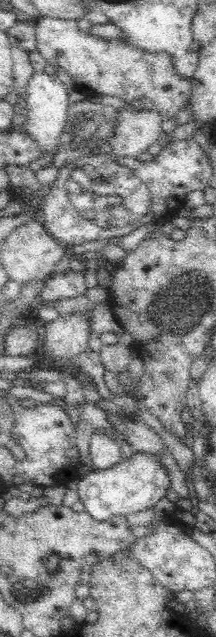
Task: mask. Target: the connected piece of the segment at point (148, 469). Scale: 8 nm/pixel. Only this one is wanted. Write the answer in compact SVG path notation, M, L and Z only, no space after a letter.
M133 452L130 458L122 459L111 468L94 470L84 477L79 477L77 486L83 510L98 522L105 522L105 519L117 515L126 516L153 508L161 498L166 497L167 490L171 488L171 478L159 455Z

